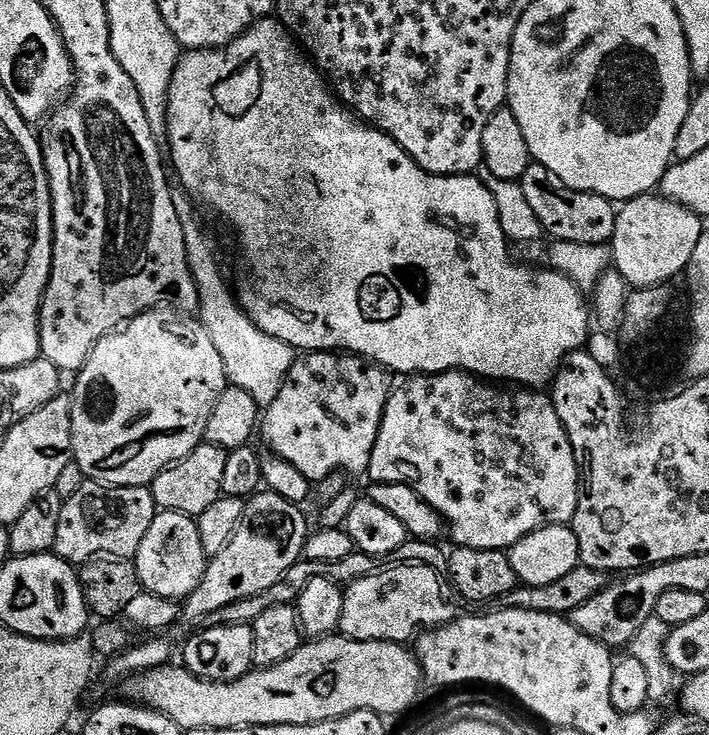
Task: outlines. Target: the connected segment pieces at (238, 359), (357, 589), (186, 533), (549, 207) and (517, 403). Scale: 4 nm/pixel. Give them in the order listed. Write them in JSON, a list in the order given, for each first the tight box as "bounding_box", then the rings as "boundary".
[{"bounding_box":[172,190,294,406],"boundary":[[[180,190],[173,191],[172,197],[174,206],[178,210],[178,218],[182,222],[182,234],[186,238],[186,258],[190,266],[190,274],[194,278],[194,286],[198,290],[199,322],[206,330],[206,334],[210,334],[210,342],[214,346],[214,350],[218,350],[218,358],[222,358],[222,366],[228,375],[229,385],[238,390],[246,390],[246,394],[250,394],[250,398],[254,398],[256,404],[267,406],[270,402],[274,402],[274,398],[278,396],[278,390],[282,388],[282,382],[294,359],[294,349],[286,342],[282,342],[278,338],[270,338],[270,334],[258,330],[256,324],[240,307],[237,295],[234,292],[232,294],[232,288],[228,285],[223,270],[220,269],[220,260],[216,257],[211,242],[204,237],[199,222],[196,221],[196,212],[192,209],[193,201]]]},{"bounding_box":[339,564,454,645],"boundary":[[[398,564],[385,569],[344,588],[339,631],[349,640],[381,640],[407,645],[421,630],[440,628],[454,619],[454,612],[444,597],[441,573],[421,564]]]},{"bounding_box":[134,510,209,602],"boundary":[[[160,510],[157,511],[154,522],[150,522],[150,530],[146,530],[142,546],[138,546],[134,567],[143,591],[158,598],[183,602],[190,594],[194,594],[194,590],[198,590],[198,582],[202,582],[209,559],[202,550],[195,519],[181,512]]]},{"bounding_box":[518,162,618,244],"boundary":[[[535,162],[528,165],[526,174],[518,182],[522,186],[522,194],[526,194],[526,202],[530,202],[530,210],[534,210],[535,217],[552,240],[587,244],[608,244],[611,241],[618,211],[613,201],[574,190],[550,174],[546,166]]]},{"bounding_box":[366,372,580,550],"boundary":[[[438,372],[435,374],[416,374],[411,378],[405,379],[408,380],[405,382],[401,388],[393,387],[388,394],[388,401],[384,407],[384,417],[380,423],[380,429],[378,430],[378,438],[374,442],[374,450],[372,451],[372,457],[370,462],[366,466],[366,472],[368,472],[369,481],[378,483],[378,484],[401,484],[402,486],[410,486],[410,490],[414,490],[418,495],[425,500],[428,505],[440,515],[441,520],[444,521],[445,525],[450,529],[450,536],[452,532],[452,544],[462,547],[462,548],[477,548],[478,550],[507,550],[516,543],[519,542],[522,538],[526,538],[526,534],[534,534],[534,530],[539,528],[544,528],[548,524],[566,524],[571,525],[574,514],[578,510],[578,498],[580,497],[580,471],[576,465],[576,459],[574,458],[574,450],[570,446],[570,438],[566,434],[564,429],[564,423],[562,418],[558,418],[558,410],[554,410],[552,405],[551,395],[545,394],[540,390],[516,390],[512,392],[503,392],[503,387],[497,386],[492,382],[485,382],[483,379],[469,376],[466,372]]]}]

